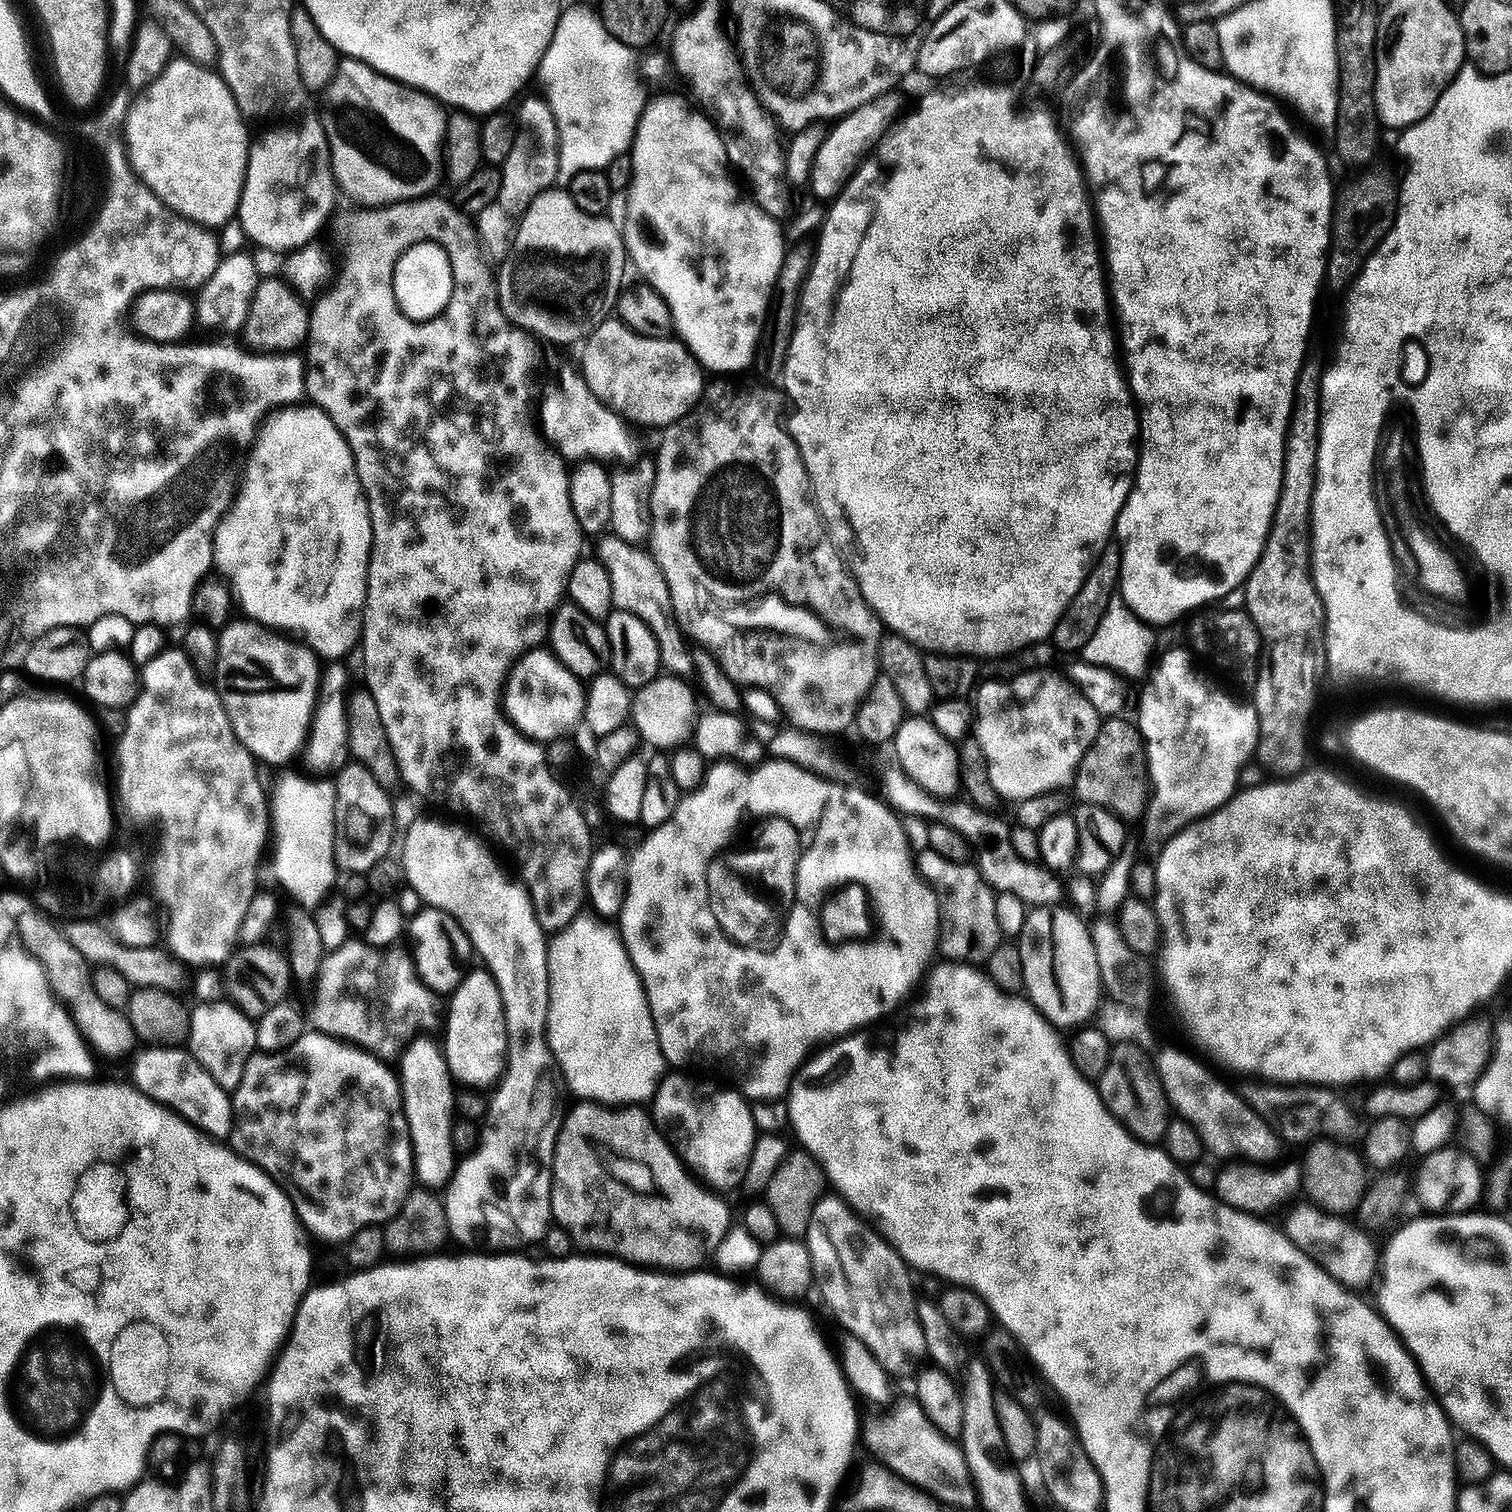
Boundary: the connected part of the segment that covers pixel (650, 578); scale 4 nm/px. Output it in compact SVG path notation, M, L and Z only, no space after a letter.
M611 534L601 535L598 543L600 543L598 559L604 564L610 576L613 605L623 606L627 612L634 614L634 618L642 618L642 622L646 622L646 626L654 634L654 642L658 642L660 662L692 662L689 641L677 624L672 610L668 583L662 570L656 565L651 551L644 550L640 556L639 547L626 544Z

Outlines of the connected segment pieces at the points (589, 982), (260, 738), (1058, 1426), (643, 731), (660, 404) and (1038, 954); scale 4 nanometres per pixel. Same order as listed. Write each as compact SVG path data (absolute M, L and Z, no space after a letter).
M581 914L570 921L561 932L551 937L548 945L548 1045L560 1069L563 1083L571 1095L573 1092L581 1101L594 1100L598 1104L609 1106L640 1106L651 1101L652 1095L656 1093L656 1088L666 1072L666 1061L660 1049L658 1034L654 1030L654 1018L650 1014L644 987L630 962L628 952L624 949L624 943L620 941L619 931L615 927L607 928L604 925L607 923L599 922L591 915L587 915Z
M239 619L219 629L214 687L244 749L257 761L284 764L301 755L309 736L318 703L322 664L303 643L295 644L292 638L284 641L279 631L254 620Z
M1044 1412L1041 1416L1035 1417L1037 1442L1034 1463L1040 1467L1044 1488L1048 1491L1049 1498L1060 1508L1103 1509L1104 1483L1100 1480L1094 1462L1090 1462L1090 1458L1084 1453L1084 1447L1076 1436L1075 1428L1063 1415L1061 1416Z
M671 674L655 676L653 680L632 692L630 724L645 745L649 744L650 747L656 748L652 750L675 750L687 741L684 740L687 736L689 739L693 735L698 719L697 693L694 688L693 692L685 679Z
M609 318L602 321L588 335L583 341L582 347L584 349L580 352L578 371L583 376L586 386L607 408L617 412L620 417L633 425L645 424L648 428L663 430L669 424L678 422L687 412L692 411L704 394L705 369L700 367L699 360L684 347L679 339L659 340L658 338L639 336L634 330L627 328L619 318Z
M1064 907L1032 908L1020 931L1018 947L1028 1003L1057 1029L1072 1030L1087 1025L1091 1021L1088 1019L1097 1015L1102 1004L1102 989L1098 954L1094 954L1089 925L1083 924L1075 911L1072 913Z

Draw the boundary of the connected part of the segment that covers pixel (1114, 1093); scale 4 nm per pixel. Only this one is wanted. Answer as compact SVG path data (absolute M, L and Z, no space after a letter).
M1136 1042L1111 1045L1106 1068L1098 1078L1098 1091L1110 1114L1129 1134L1137 1140L1160 1142L1170 1119L1170 1105L1155 1063L1139 1047Z

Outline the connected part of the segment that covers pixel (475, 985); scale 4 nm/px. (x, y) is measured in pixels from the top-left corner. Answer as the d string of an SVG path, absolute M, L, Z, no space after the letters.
M486 970L479 971L465 971L460 977L460 984L450 993L449 1000L452 1001L448 1004L442 1051L453 1081L477 1090L488 1090L504 1075L504 1061L508 1059L508 1035L502 994L498 994L498 986L491 974Z

